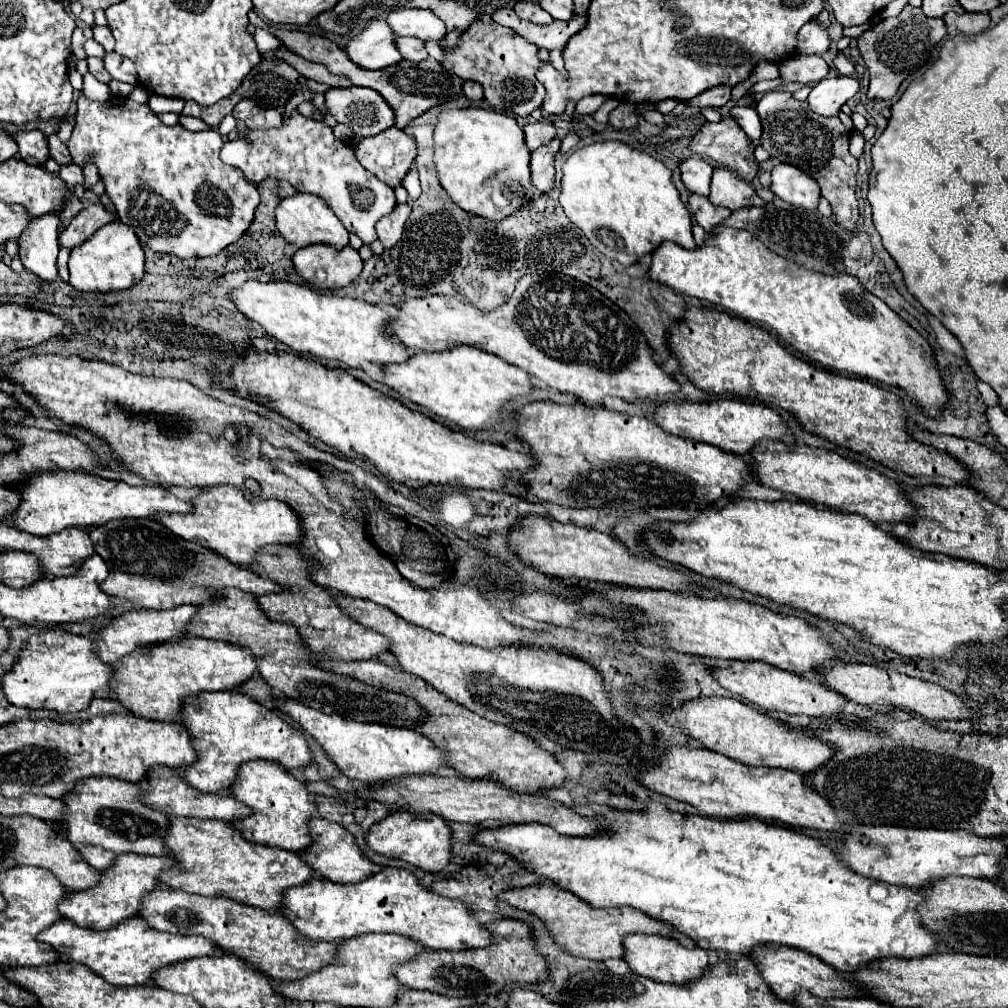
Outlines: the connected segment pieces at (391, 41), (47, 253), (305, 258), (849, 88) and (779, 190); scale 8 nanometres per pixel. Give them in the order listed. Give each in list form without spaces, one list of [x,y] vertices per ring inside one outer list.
[[[385,20],[367,22],[367,26],[347,42],[345,52],[351,62],[365,70],[381,70],[401,60],[395,48],[395,34]]]
[[[43,214],[27,226],[27,234],[19,240],[19,256],[23,266],[43,280],[57,278],[59,224],[57,214]]]
[[[327,244],[299,248],[293,254],[293,264],[299,276],[317,288],[345,288],[363,268],[359,252],[351,246],[337,250]]]
[[[831,76],[823,78],[809,94],[807,102],[815,114],[821,116],[837,116],[841,106],[851,100],[859,90],[859,82],[847,76]]]
[[[777,164],[773,170],[773,184],[771,190],[775,196],[785,200],[787,204],[815,210],[819,204],[819,184],[809,178],[803,170],[797,170],[791,164]]]

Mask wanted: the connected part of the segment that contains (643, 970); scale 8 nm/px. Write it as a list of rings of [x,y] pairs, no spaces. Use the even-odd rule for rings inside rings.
[[[627,934],[623,936],[623,960],[629,964],[629,968],[641,976],[647,976],[655,982],[691,982],[703,974],[703,970],[709,964],[707,952],[701,948],[685,948],[673,938],[665,936],[649,936],[649,934]]]

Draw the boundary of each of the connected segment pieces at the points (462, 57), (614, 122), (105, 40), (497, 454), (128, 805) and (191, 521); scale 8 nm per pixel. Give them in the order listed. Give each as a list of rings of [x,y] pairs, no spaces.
[[[475,22],[471,24],[459,38],[459,42],[449,50],[445,50],[443,68],[457,74],[461,80],[471,80],[483,86],[485,100],[497,112],[511,112],[519,116],[529,116],[535,108],[541,106],[545,88],[535,78],[543,60],[539,60],[539,48],[511,28],[503,28],[495,22]]]
[[[621,102],[615,110],[611,110],[609,114],[609,124],[617,130],[625,128],[635,128],[637,126],[637,114],[635,114],[635,106],[629,102]]]
[[[95,26],[93,28],[93,38],[107,50],[107,52],[113,52],[113,34],[107,26]]]
[[[247,350],[243,362],[227,372],[227,388],[275,410],[347,458],[351,458],[353,450],[353,458],[369,460],[387,480],[415,490],[427,484],[449,484],[513,494],[521,488],[521,482],[511,478],[511,470],[535,466],[529,454],[511,452],[491,442],[477,442],[463,436],[463,432],[453,432],[441,422],[409,410],[397,398],[369,388],[345,370],[325,368],[291,352]]]
[[[83,778],[73,786],[67,798],[61,798],[67,806],[67,818],[59,822],[59,828],[71,838],[75,850],[79,850],[83,862],[95,870],[109,868],[123,852],[167,856],[163,836],[169,818],[163,812],[151,810],[139,802],[139,784],[115,780],[115,778]]]
[[[207,486],[191,502],[195,502],[191,514],[159,514],[157,520],[173,534],[179,534],[179,538],[199,542],[237,566],[249,566],[257,548],[265,544],[297,544],[303,538],[301,522],[287,504],[277,500],[249,502],[235,486]]]

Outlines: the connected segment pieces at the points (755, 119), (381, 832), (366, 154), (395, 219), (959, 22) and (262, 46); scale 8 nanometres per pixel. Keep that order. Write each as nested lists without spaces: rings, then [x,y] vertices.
[[[735,106],[729,112],[735,118],[735,122],[739,124],[739,128],[743,128],[745,134],[751,140],[757,140],[761,136],[761,122],[759,122],[759,116],[757,116],[755,108],[751,108],[751,106]]]
[[[393,812],[369,828],[365,844],[377,854],[403,860],[415,868],[421,868],[423,872],[439,872],[449,864],[451,858],[451,828],[441,816],[435,814],[428,816]]]
[[[391,126],[377,136],[361,138],[355,154],[357,160],[367,166],[367,170],[377,174],[379,180],[393,188],[399,186],[409,172],[417,156],[417,146],[413,136],[405,134],[397,126]]]
[[[397,204],[391,214],[387,214],[385,218],[381,218],[377,222],[375,228],[377,228],[379,240],[385,246],[385,250],[393,248],[397,244],[397,240],[403,234],[403,226],[405,226],[409,216],[411,216],[411,206],[409,204]]]
[[[949,12],[949,14],[943,16],[943,20],[945,20],[947,26],[955,26],[963,34],[979,34],[979,32],[989,28],[989,14],[965,12],[965,14],[959,16],[955,12]]]
[[[263,28],[255,30],[255,42],[257,42],[259,54],[265,54],[267,50],[273,50],[273,48],[283,48],[283,44],[271,32],[267,32]]]

